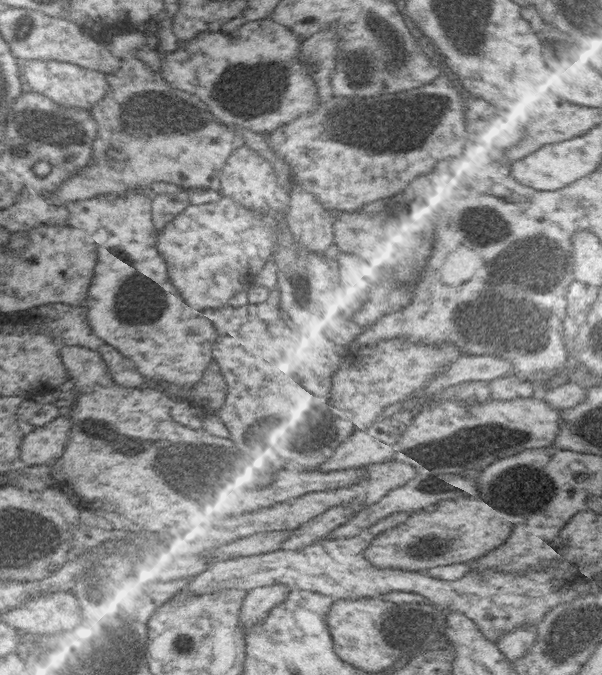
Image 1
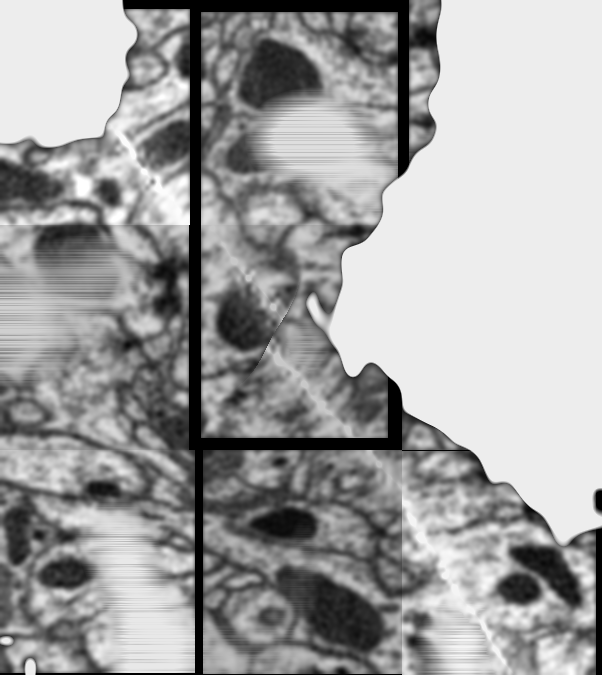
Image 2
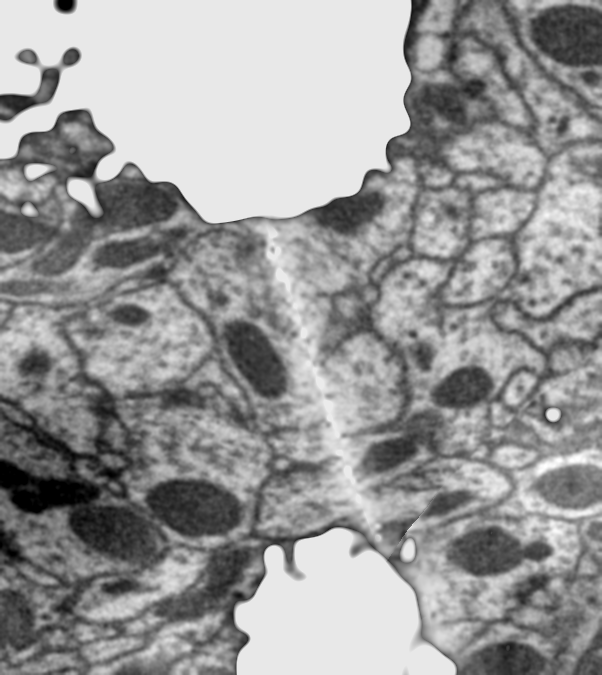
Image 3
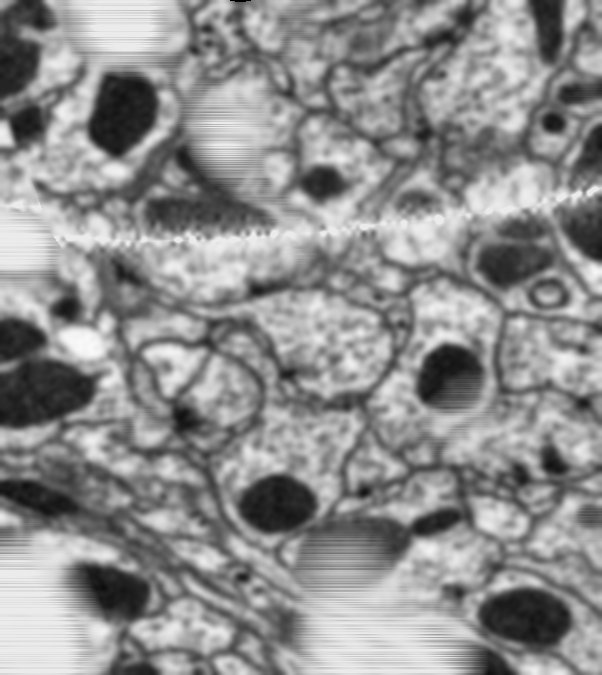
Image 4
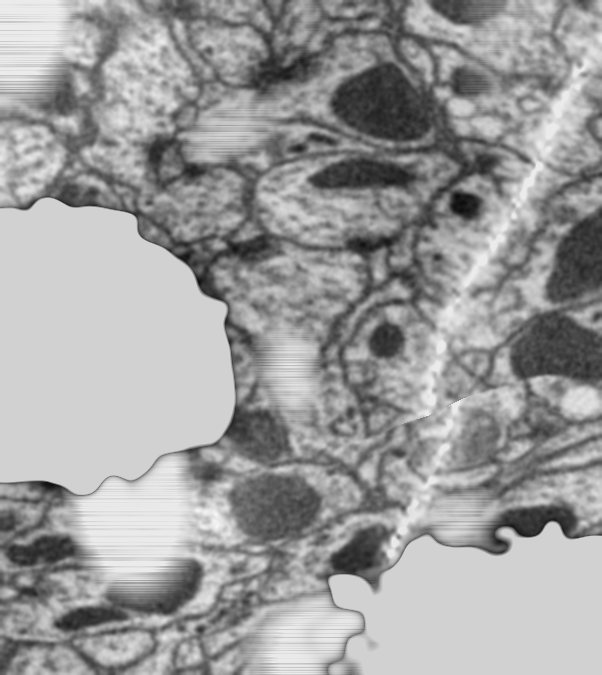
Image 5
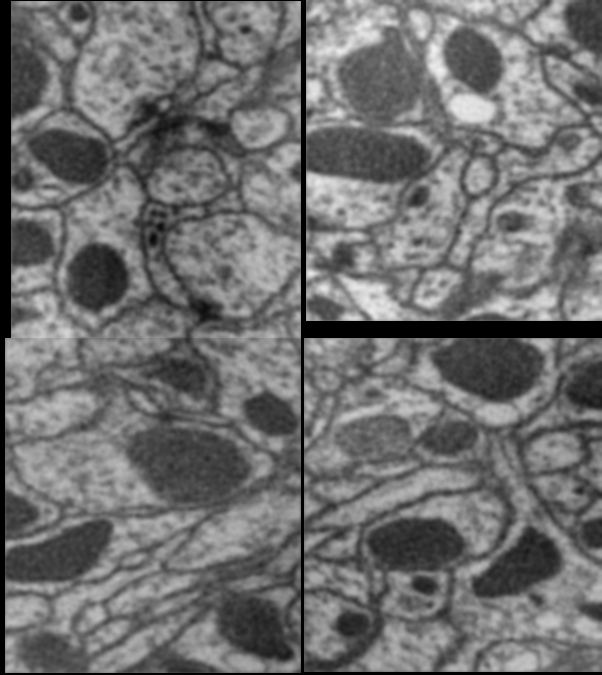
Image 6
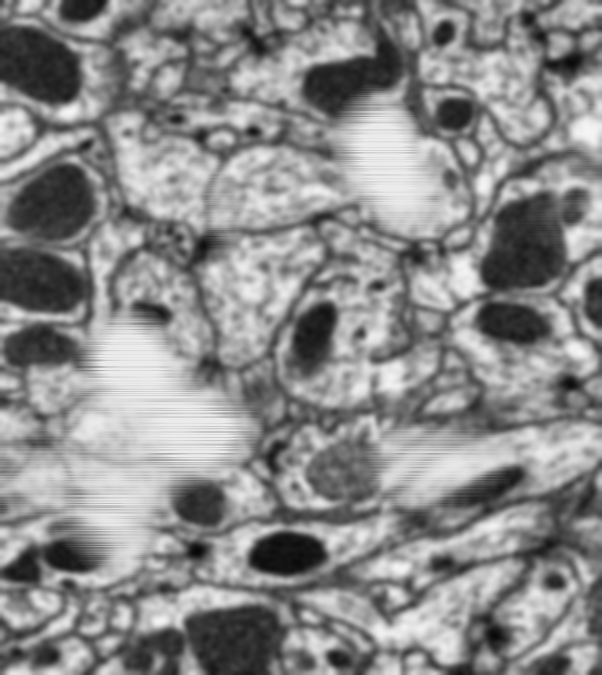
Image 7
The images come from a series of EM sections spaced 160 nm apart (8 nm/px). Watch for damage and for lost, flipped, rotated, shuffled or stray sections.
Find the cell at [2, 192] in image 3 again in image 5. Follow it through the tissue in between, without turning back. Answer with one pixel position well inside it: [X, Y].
[146, 80]

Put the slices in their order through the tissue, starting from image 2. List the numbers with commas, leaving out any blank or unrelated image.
2, 7, 5, 6, 4, 1, 3

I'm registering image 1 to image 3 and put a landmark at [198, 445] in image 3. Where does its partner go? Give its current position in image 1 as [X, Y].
[279, 380]

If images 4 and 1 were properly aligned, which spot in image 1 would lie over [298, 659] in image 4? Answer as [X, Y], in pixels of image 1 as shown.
[260, 556]

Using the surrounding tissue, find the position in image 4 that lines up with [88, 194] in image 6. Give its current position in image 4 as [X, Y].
[480, 300]

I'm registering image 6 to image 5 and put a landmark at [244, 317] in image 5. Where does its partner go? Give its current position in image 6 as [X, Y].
[199, 281]

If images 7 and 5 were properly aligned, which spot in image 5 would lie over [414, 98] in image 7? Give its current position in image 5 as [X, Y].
[439, 146]

